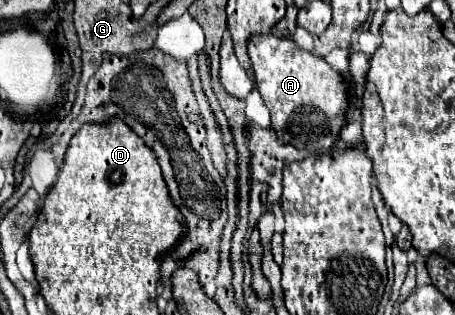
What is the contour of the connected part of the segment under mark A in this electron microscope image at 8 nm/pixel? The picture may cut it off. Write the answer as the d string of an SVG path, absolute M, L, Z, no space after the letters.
M256 34L248 40L248 56L252 60L252 70L256 78L256 88L270 110L272 128L276 130L278 138L286 144L296 146L298 150L308 148L310 152L326 152L338 140L342 126L346 124L346 110L348 110L348 84L344 82L342 74L330 68L324 58L314 56L312 52L300 48L292 38L276 36L276 34Z

